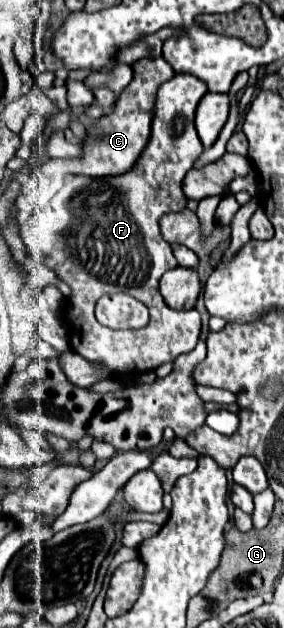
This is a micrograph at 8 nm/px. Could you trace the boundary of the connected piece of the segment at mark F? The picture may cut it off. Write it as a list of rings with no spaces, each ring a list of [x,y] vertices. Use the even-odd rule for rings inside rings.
[[[177,74],[171,80],[163,82],[157,90],[155,114],[151,122],[151,140],[147,142],[143,156],[139,156],[139,164],[135,164],[131,172],[111,176],[111,178],[95,180],[89,176],[67,176],[61,194],[57,194],[51,200],[49,208],[35,212],[19,230],[21,240],[31,256],[31,262],[51,268],[71,288],[71,296],[69,296],[71,312],[69,312],[69,304],[63,310],[63,322],[69,332],[71,350],[89,362],[101,364],[111,374],[131,374],[131,372],[139,374],[139,372],[155,370],[163,362],[171,362],[179,354],[191,352],[199,340],[199,330],[201,330],[199,312],[171,310],[167,308],[159,292],[159,278],[167,270],[177,266],[177,260],[171,252],[169,242],[165,242],[161,236],[159,218],[169,212],[181,212],[187,204],[187,198],[183,196],[183,190],[181,190],[181,182],[203,152],[203,144],[193,124],[195,108],[203,98],[203,94],[207,94],[207,86],[195,76]],[[107,292],[127,292],[133,298],[145,302],[151,316],[149,324],[139,330],[111,330],[101,326],[95,320],[93,310],[97,300]]]

